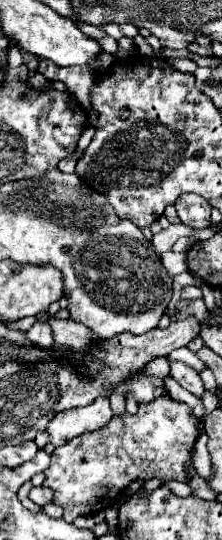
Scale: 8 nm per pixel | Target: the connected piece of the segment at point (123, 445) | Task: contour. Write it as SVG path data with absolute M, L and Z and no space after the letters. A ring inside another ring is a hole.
M170 394L158 396L158 400L152 400L150 404L140 404L136 414L120 414L114 416L106 426L86 432L64 446L58 446L52 454L50 466L44 470L46 480L44 486L54 490L54 504L64 508L64 520L74 522L78 516L92 516L106 508L106 500L114 500L114 488L124 490L130 480L136 478L160 478L164 482L168 480L180 480L186 482L184 466L190 462L190 450L198 436L198 420L192 414L190 406L184 402L174 400Z

